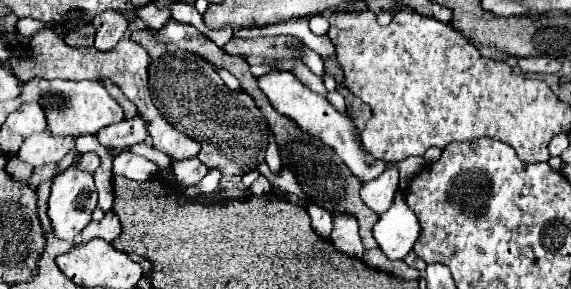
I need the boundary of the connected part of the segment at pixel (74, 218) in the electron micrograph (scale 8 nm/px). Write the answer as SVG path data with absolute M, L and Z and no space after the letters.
M67 168L63 174L53 178L51 196L47 200L47 216L51 220L51 234L59 240L73 242L73 238L91 222L91 214L97 206L97 190L93 184L93 176L83 170Z

